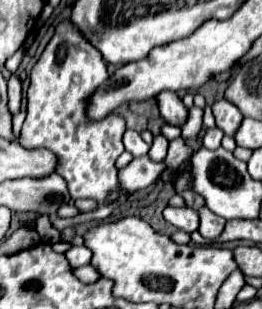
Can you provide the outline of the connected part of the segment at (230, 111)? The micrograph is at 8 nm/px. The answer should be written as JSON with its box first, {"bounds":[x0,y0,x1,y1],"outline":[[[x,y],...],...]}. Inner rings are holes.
{"bounds":[213,99,243,137],"outline":[[[221,99],[221,101],[215,101],[213,103],[213,115],[215,115],[215,121],[217,121],[217,127],[229,135],[229,137],[235,137],[241,121],[243,121],[243,115],[239,113],[239,109],[235,105],[231,105],[227,99]]]}

